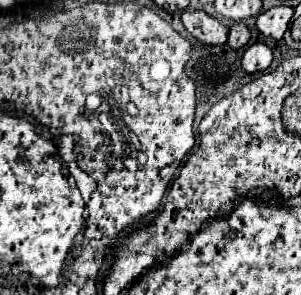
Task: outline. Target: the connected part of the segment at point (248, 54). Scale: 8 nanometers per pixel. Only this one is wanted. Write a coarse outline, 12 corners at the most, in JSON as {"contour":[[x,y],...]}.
{"contour":[[265,43],[245,49],[241,67],[247,73],[265,71],[273,53]]}

